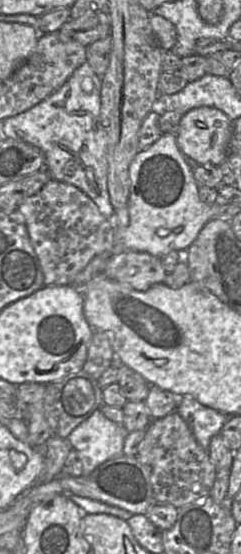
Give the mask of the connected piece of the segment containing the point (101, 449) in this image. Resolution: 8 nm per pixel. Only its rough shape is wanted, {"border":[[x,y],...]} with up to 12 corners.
{"border":[[97,409],[67,439],[88,475],[123,455],[127,432]]}

